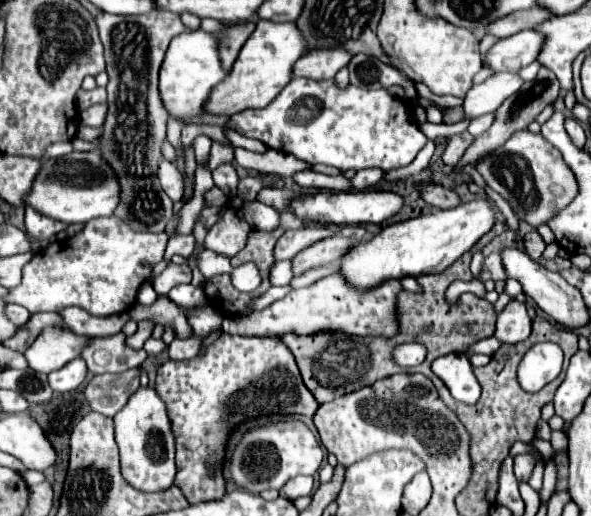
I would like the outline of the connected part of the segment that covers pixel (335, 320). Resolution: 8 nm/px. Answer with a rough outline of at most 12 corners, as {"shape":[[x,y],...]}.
{"shape":[[331,274],[255,318],[245,336],[397,334],[399,280],[359,290]]}

